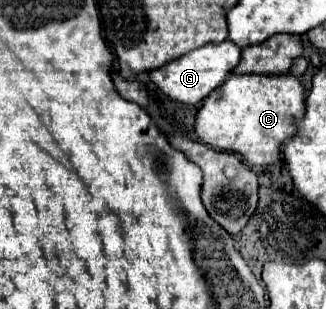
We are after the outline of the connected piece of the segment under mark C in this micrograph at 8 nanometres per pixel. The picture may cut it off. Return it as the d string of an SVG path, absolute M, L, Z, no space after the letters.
M232 74L222 86L218 86L198 110L196 134L214 150L238 152L250 166L268 166L280 158L280 144L296 134L292 124L294 118L302 118L304 114L304 86L298 76L286 74Z

